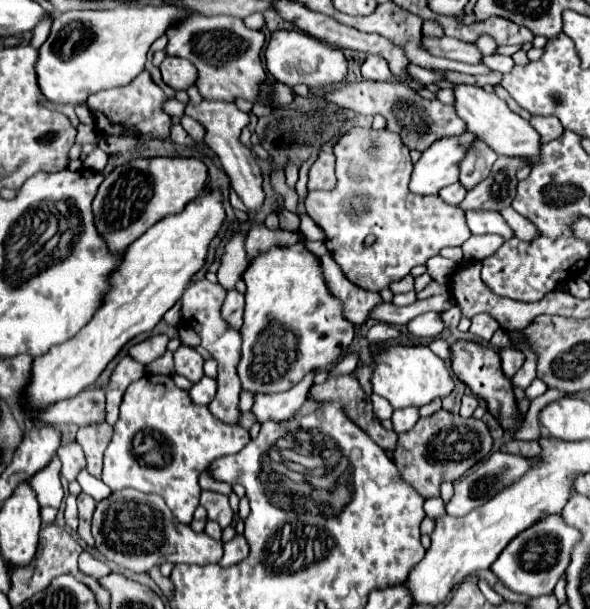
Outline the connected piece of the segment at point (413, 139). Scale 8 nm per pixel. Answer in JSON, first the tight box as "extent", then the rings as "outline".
{"extent":[324,82,464,150],"outline":[[[348,82],[338,86],[336,90],[328,92],[324,96],[328,102],[334,102],[342,108],[348,108],[356,114],[382,114],[386,118],[386,128],[392,132],[398,132],[406,146],[410,150],[426,150],[432,142],[440,140],[442,136],[456,136],[464,132],[464,120],[458,118],[454,106],[446,106],[438,100],[424,100],[420,98],[412,88],[400,86],[400,84],[390,84],[390,82]]]}

